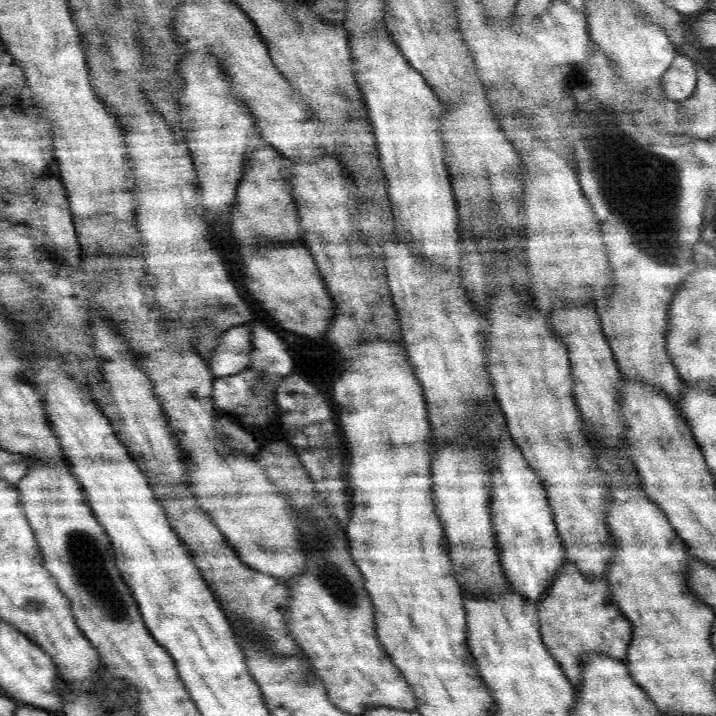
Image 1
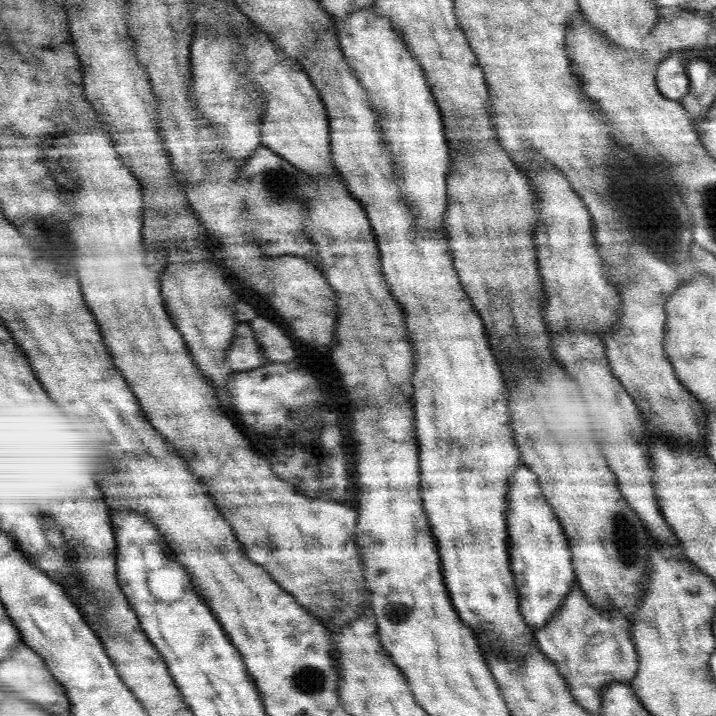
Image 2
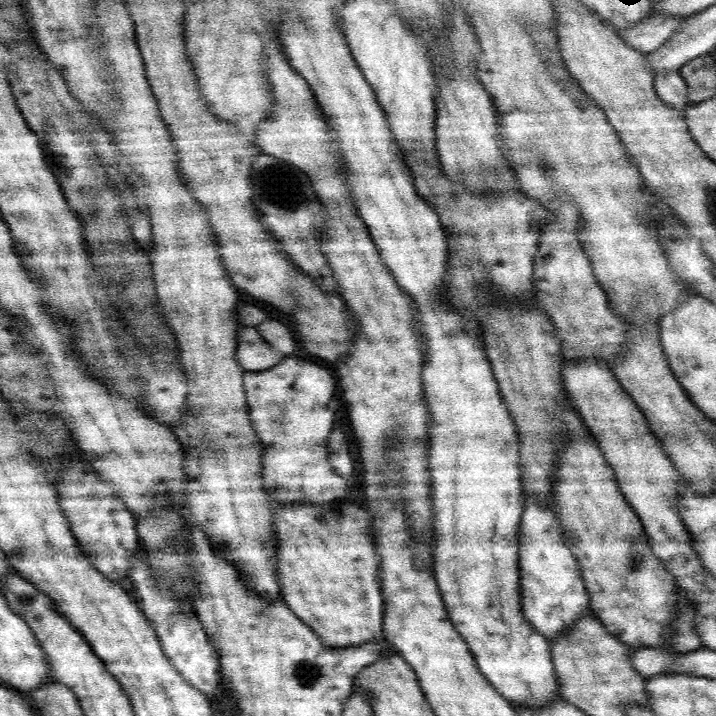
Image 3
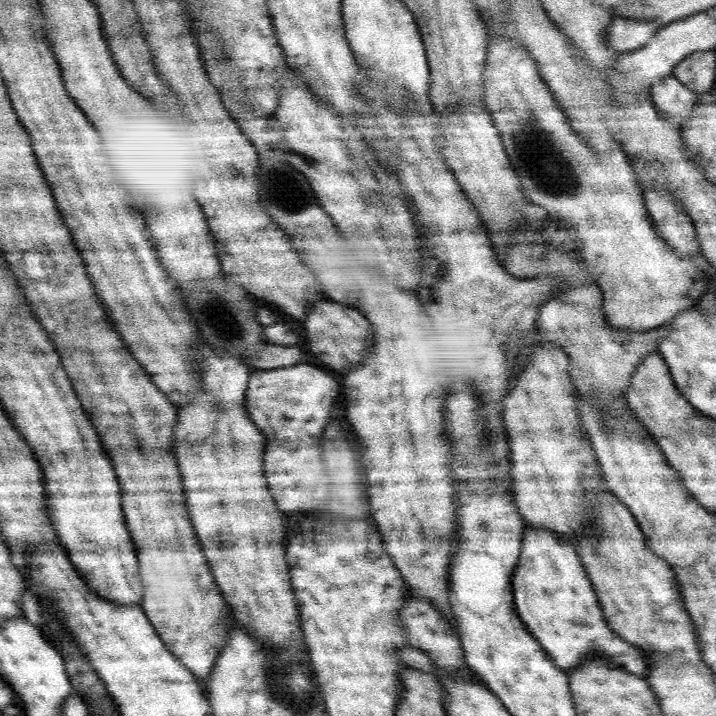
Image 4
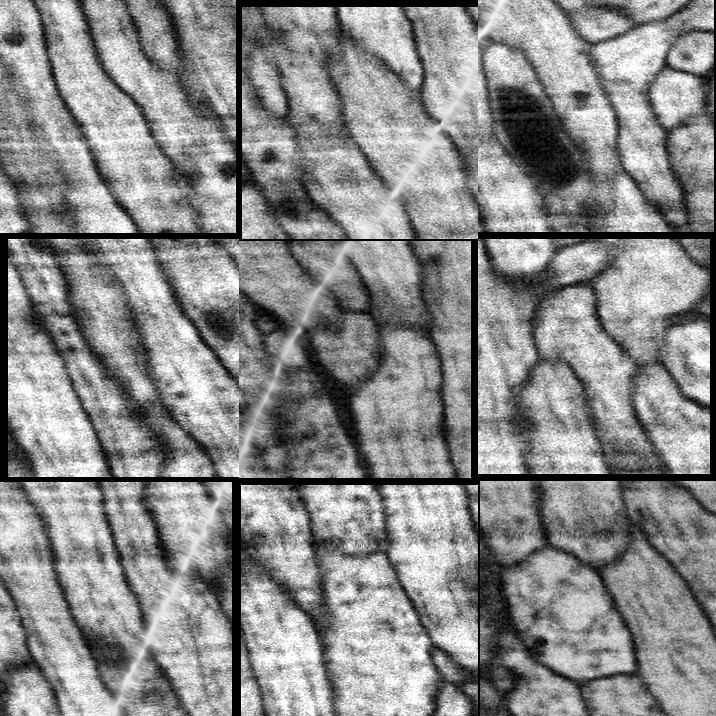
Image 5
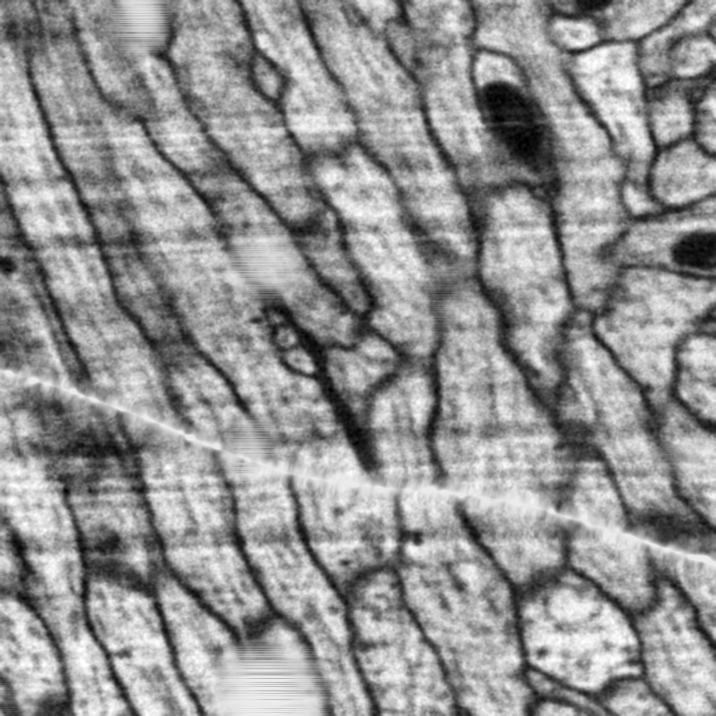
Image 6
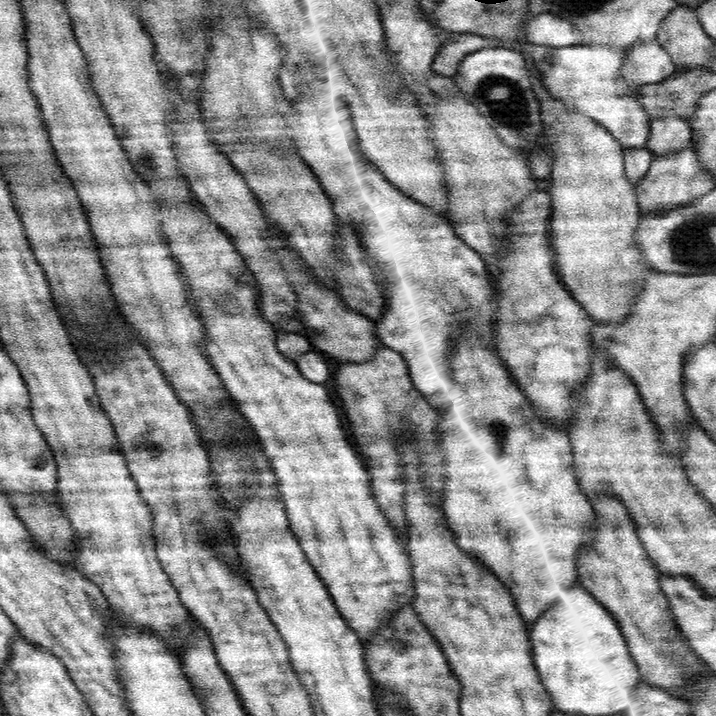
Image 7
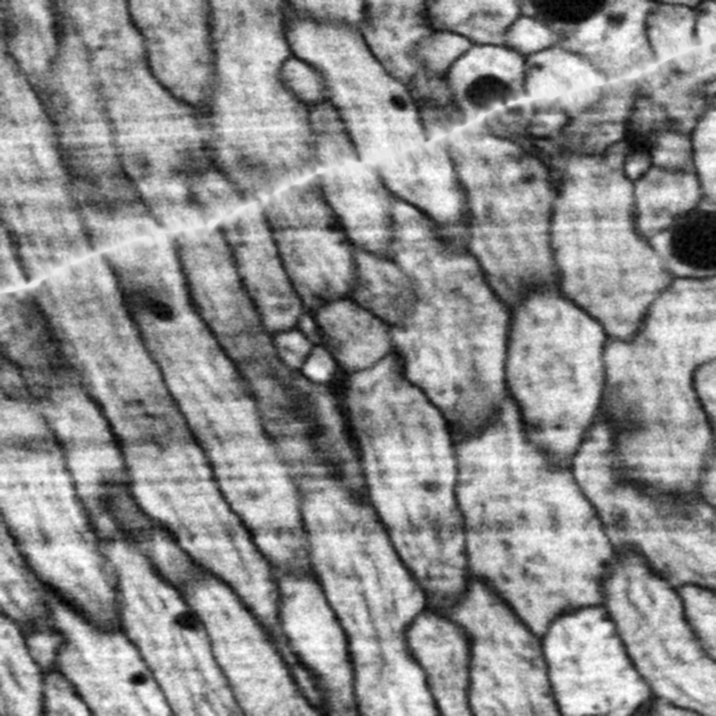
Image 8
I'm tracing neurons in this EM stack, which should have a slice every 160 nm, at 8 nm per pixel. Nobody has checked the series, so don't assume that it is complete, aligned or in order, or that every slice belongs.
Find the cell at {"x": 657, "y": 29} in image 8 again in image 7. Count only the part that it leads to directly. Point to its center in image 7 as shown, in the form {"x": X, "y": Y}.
{"x": 681, "y": 35}

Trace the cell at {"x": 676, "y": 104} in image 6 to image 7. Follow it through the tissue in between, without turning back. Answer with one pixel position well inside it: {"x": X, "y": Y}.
{"x": 669, "y": 135}

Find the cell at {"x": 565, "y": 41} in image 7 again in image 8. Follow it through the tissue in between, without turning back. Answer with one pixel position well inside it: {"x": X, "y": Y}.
{"x": 527, "y": 36}

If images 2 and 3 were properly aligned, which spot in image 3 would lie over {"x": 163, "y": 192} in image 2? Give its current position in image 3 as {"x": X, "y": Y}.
{"x": 163, "y": 192}

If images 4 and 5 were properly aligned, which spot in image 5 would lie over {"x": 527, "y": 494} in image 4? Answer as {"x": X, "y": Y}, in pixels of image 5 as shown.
{"x": 532, "y": 492}

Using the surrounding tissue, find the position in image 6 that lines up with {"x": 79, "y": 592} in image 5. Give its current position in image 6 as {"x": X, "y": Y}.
{"x": 93, "y": 584}

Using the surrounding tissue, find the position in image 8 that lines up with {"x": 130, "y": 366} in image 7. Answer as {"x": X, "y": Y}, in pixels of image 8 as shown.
{"x": 132, "y": 361}

